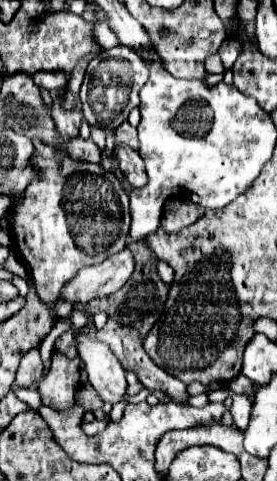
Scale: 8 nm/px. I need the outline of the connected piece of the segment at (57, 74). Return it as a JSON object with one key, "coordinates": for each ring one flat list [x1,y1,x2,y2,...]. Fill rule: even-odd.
{"coordinates":[[49,71,49,73,35,73,31,75,33,81,39,85,39,87,45,87,45,89,63,89,65,87,65,77,61,71]]}

